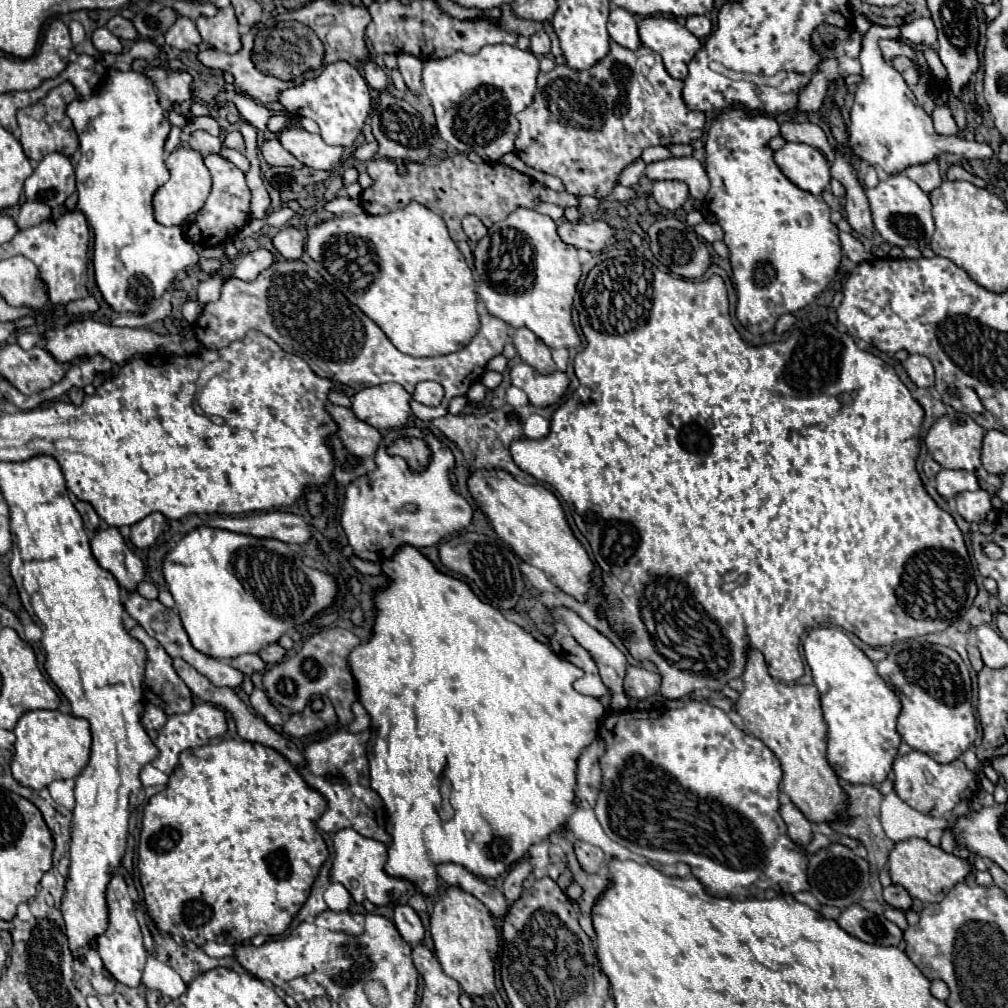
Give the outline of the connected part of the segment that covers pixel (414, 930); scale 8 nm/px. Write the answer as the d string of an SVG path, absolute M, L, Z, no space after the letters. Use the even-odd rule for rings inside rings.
M395 906L393 908L393 922L395 922L399 934L403 936L403 940L409 942L411 946L415 946L423 940L425 928L423 928L417 912L411 906Z

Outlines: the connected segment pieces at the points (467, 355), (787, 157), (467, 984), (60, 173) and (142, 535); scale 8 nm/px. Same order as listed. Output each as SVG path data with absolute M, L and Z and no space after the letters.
M303 260L273 262L253 282L229 278L221 288L219 300L205 304L201 316L193 324L195 336L209 350L225 348L231 342L241 340L249 330L263 332L285 352L301 356L319 376L337 380L353 390L397 382L413 394L415 386L423 380L439 382L445 390L439 406L425 406L411 400L413 416L423 422L445 416L451 398L465 394L471 382L481 378L487 362L493 356L499 356L505 340L509 340L509 326L495 316L483 314L479 332L461 352L439 358L413 358L401 354L369 316L351 304L337 288L333 294L325 284L325 278Z
M787 142L775 152L775 162L795 186L813 196L821 196L831 182L827 158L809 144Z
M449 886L435 898L429 924L435 956L441 962L443 972L457 980L467 996L491 996L495 990L495 956L499 948L499 934L495 930L493 916L483 902L459 886Z
M61 152L47 154L25 180L27 200L37 200L49 208L63 206L75 192L75 172L71 160Z
M153 512L149 516L145 516L143 520L135 522L131 526L131 536L129 540L137 546L137 548L149 548L155 544L155 540L159 538L159 534L167 528L167 520L165 516L161 516L161 512Z

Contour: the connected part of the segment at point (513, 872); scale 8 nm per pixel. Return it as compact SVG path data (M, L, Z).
M527 860L525 862L517 862L509 870L509 874L507 874L505 882L503 882L503 894L505 894L505 898L509 902L513 902L513 900L517 900L517 896L521 896L521 892L523 892L523 880L529 874L531 874L531 864Z

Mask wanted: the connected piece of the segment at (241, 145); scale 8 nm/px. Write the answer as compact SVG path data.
M235 130L235 132L227 134L227 136L225 136L225 146L235 148L235 150L239 150L239 152L245 152L245 142L243 142L241 132L239 132L239 130Z

